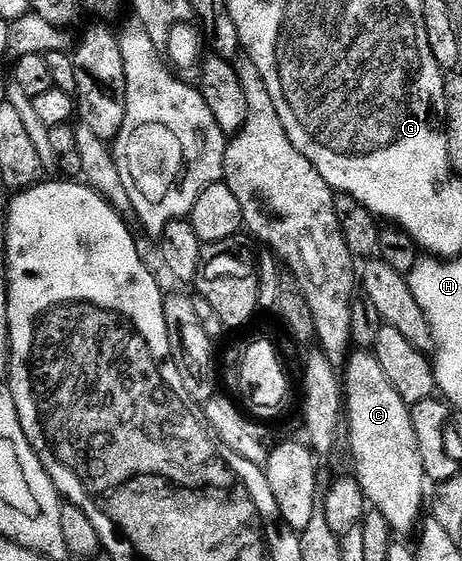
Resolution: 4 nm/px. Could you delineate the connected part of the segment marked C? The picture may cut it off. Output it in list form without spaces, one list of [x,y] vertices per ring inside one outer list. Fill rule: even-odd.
[[[374,356],[364,362],[348,361],[345,366],[345,418],[351,421],[351,458],[355,461],[353,477],[359,481],[363,496],[374,509],[383,513],[388,525],[418,527],[419,513],[424,513],[425,475],[417,452],[411,411],[385,380],[381,364]]]

